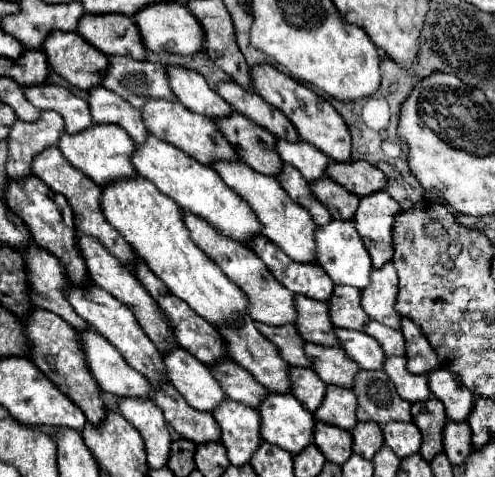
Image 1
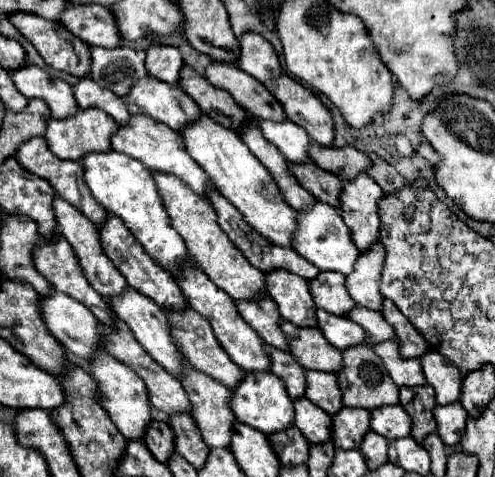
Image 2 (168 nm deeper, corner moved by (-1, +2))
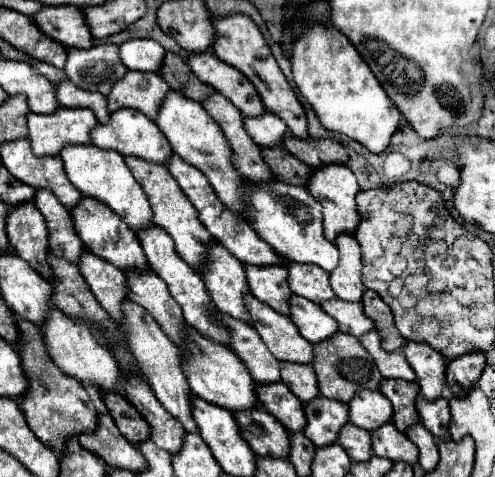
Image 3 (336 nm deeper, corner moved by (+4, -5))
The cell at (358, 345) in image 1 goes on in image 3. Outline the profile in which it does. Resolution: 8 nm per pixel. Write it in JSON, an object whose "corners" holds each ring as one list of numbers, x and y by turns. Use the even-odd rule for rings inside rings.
{"corners":[[302,296,290,298,290,318,298,326,300,334,312,344,324,342,338,332,338,324,330,320,318,304,310,304,310,300]]}

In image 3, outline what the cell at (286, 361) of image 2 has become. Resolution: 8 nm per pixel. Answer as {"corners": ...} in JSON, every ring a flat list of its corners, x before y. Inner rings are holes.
{"corners":[[220,314,222,322,232,328,232,342,230,348,240,356,240,360,250,368,250,374,260,384,274,384,280,382,280,362,268,352,266,344,258,336,254,328,248,324,238,324,230,320,226,314]]}

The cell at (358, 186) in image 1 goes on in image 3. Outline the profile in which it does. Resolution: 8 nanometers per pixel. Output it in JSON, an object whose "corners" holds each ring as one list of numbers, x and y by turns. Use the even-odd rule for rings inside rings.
{"corners":[[292,134,284,140,286,150,310,168,322,168,328,164,348,164,346,148,336,140,300,140]]}

